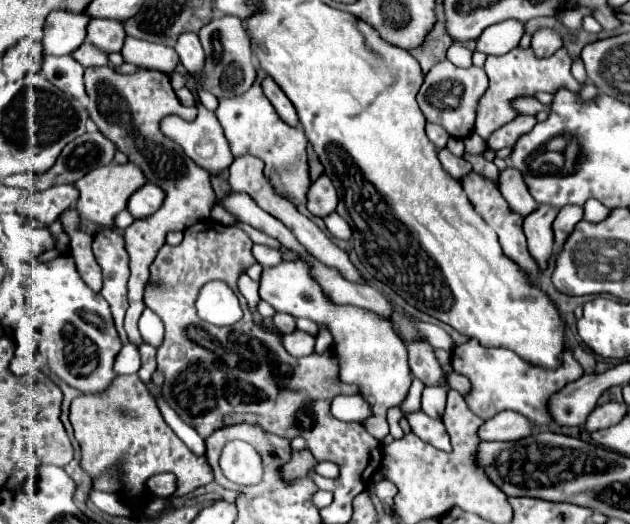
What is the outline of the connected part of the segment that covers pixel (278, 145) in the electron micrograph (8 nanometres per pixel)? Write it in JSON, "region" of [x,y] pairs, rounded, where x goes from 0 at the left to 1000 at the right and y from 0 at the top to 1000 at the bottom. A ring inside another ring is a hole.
{"region":[[[410,134],[406,156],[400,160],[400,172],[387,176],[384,183],[375,187],[349,187],[349,198],[343,206],[343,225],[349,229],[356,256],[365,271],[365,286],[371,298],[384,294],[400,294],[413,302],[422,321],[419,332],[429,344],[429,351],[454,374],[467,389],[483,389],[486,385],[486,363],[492,355],[492,336],[489,336],[489,302],[486,302],[486,260],[476,244],[463,244],[454,233],[444,229],[438,218],[435,202],[416,176],[416,153],[425,141],[419,134]]]}

